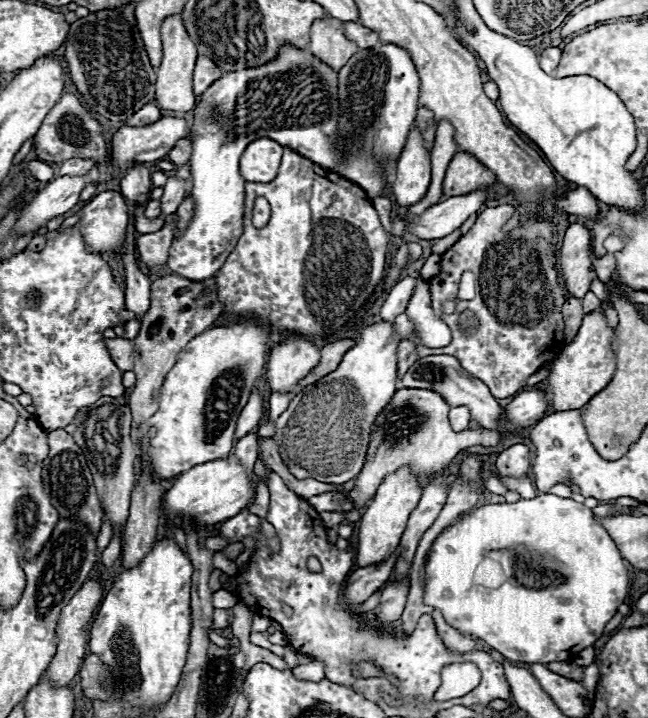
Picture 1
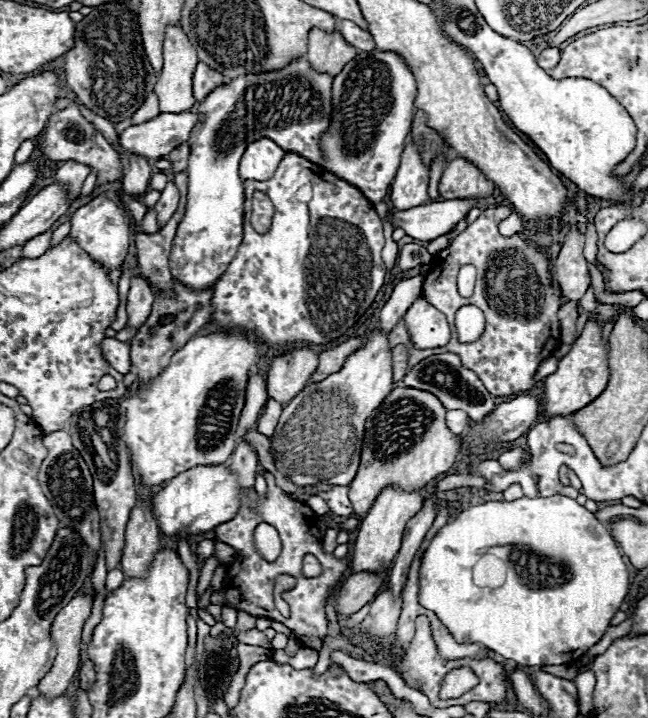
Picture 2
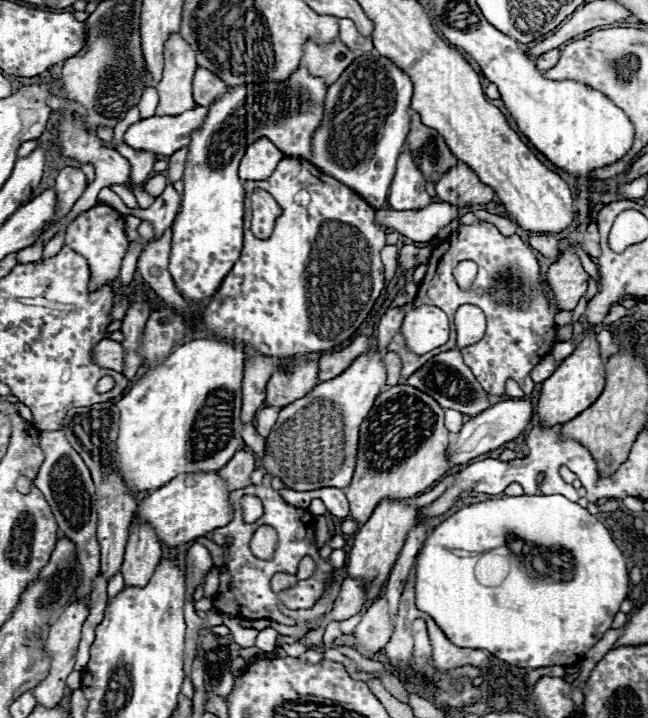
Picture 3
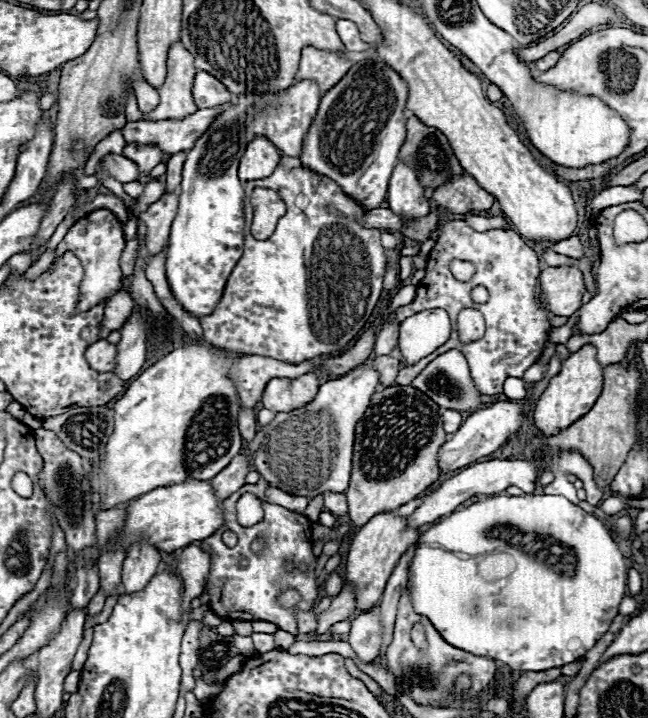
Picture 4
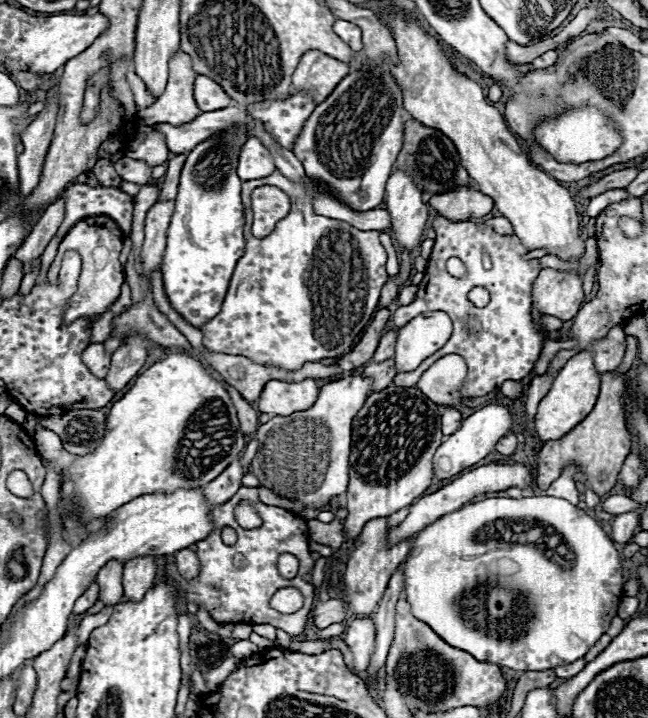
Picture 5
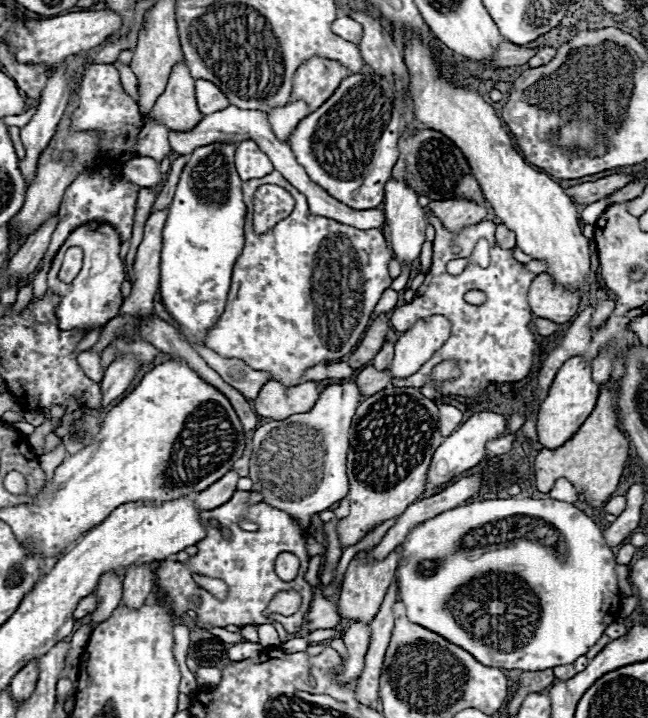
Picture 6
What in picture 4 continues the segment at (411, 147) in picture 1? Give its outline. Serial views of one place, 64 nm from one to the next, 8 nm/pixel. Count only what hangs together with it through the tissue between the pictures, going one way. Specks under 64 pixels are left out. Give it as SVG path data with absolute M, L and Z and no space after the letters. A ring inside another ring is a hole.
M402 162L394 168L386 202L390 210L402 218L424 218L430 212L430 202L424 198L424 188L418 184L412 168Z

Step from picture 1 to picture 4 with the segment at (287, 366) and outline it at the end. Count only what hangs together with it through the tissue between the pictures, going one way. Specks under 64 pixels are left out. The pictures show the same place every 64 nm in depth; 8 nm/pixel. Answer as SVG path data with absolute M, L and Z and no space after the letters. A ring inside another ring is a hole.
M304 374L296 380L286 380L286 378L272 378L266 384L264 396L260 400L260 406L272 412L292 412L308 402L318 392L318 376L316 374Z

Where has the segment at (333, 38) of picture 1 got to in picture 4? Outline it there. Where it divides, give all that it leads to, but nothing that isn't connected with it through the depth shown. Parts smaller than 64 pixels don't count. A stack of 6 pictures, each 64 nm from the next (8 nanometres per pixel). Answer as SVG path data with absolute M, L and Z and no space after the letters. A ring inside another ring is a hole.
M308 46L302 50L302 60L296 72L296 80L314 80L324 96L336 82L340 82L340 78L348 70L350 70L350 60L346 52L332 54Z

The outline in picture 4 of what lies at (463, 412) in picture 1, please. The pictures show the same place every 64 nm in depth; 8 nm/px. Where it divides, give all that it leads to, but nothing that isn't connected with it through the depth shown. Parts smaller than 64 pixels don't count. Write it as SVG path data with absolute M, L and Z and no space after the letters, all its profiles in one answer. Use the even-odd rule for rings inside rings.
M446 410L442 418L444 418L444 430L448 434L454 434L460 428L460 424L462 424L462 416L456 410Z

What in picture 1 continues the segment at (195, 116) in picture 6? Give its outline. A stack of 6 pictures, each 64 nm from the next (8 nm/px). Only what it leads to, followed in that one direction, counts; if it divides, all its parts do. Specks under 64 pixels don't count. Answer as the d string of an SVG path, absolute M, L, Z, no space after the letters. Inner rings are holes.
M170 16L162 24L162 44L164 44L164 58L158 70L158 82L156 82L156 100L162 110L172 110L172 112L190 112L196 104L196 96L192 92L192 72L196 64L196 46L188 38L182 18Z

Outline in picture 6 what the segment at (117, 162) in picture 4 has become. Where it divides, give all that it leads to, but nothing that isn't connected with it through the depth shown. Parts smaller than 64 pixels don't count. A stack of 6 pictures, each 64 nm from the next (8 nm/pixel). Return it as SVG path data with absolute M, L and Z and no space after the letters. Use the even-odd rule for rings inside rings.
M148 156L132 158L124 164L124 176L138 184L140 188L158 188L166 180L166 174L160 172L160 162Z

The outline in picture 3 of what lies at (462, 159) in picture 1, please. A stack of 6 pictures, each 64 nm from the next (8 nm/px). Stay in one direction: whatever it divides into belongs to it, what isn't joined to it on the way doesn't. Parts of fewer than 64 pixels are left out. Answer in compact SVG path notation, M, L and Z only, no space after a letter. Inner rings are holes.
M458 164L456 170L450 170L440 178L436 184L436 198L440 202L466 208L466 206L486 206L492 198L494 192L484 186L468 166Z

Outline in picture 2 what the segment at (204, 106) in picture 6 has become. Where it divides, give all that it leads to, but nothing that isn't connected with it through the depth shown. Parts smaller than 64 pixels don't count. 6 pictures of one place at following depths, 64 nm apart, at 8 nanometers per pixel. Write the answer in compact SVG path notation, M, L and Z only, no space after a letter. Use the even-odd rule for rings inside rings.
M198 62L194 72L194 98L198 102L204 102L206 96L224 84L224 76L216 74L216 70L204 66L204 62Z

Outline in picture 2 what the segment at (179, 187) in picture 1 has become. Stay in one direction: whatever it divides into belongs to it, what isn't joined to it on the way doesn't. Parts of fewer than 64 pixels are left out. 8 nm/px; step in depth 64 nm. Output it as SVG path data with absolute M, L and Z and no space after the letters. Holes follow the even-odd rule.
M168 182L168 186L162 190L160 194L160 200L154 204L154 212L156 212L156 220L158 220L158 226L162 228L170 218L172 214L176 212L178 208L178 200L180 200L180 194L174 186L174 182Z

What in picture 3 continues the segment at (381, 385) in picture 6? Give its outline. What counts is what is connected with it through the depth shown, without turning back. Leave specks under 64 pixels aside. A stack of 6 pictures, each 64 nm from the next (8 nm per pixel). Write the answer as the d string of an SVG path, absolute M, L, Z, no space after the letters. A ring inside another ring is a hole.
M388 352L382 356L382 362L386 366L386 384L388 386L400 384L400 368L402 368L400 356L396 352Z

